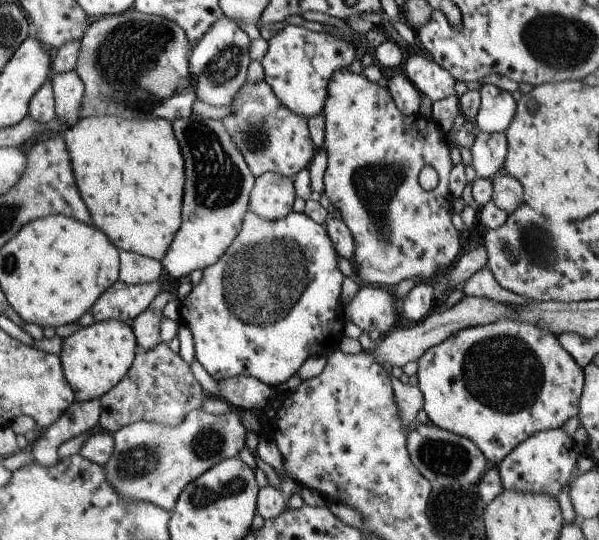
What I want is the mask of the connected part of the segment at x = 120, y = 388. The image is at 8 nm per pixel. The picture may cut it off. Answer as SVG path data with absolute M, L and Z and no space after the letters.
M159 342L155 347L143 350L142 347L136 347L134 358L130 368L108 392L100 396L100 414L99 425L112 434L119 428L122 428L134 420L144 419L152 423L163 424L166 426L174 426L178 424L188 412L198 409L202 404L202 389L197 380L192 376L189 364L186 364L179 353L172 352L167 343Z

